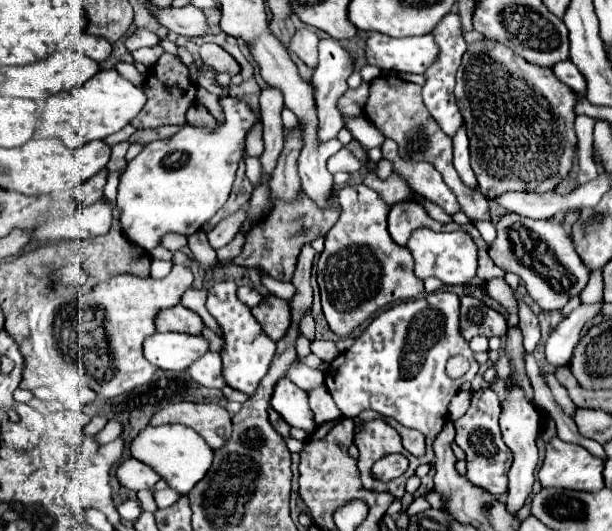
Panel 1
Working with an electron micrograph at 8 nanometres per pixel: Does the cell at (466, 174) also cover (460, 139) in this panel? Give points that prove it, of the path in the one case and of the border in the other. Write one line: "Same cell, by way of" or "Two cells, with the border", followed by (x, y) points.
Same cell, by way of (463, 169)

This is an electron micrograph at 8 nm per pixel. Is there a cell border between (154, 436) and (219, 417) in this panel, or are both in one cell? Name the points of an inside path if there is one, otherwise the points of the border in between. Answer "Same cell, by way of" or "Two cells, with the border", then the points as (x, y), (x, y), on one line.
Two cells, with the border (150, 424), (153, 426), (182, 424), (186, 425), (186, 427), (191, 427), (206, 440), (206, 443), (213, 450)

